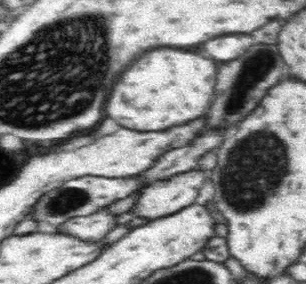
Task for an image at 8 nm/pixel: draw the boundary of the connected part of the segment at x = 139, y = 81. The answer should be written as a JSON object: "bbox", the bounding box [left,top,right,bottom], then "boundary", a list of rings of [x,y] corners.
{"bbox":[105,48,217,132],"boundary":[[[159,48],[137,58],[129,70],[121,74],[105,110],[125,128],[137,132],[163,132],[205,116],[215,96],[215,84],[217,64],[213,60],[195,52]]]}

